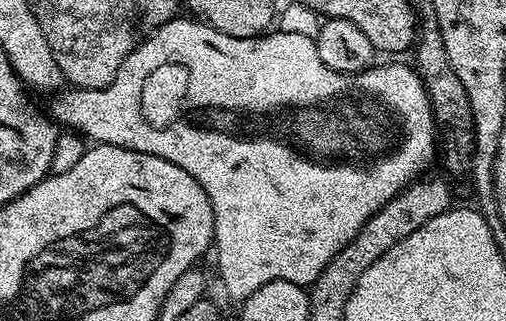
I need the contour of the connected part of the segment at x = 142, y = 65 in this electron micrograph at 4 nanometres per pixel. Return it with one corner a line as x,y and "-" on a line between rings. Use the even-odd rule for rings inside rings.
176,16
162,22
161,25
154,27
150,31
151,35
147,39
140,41
135,49
131,51
131,55
121,64
121,68
117,68
117,76
113,80
113,84
109,84
100,90
80,90
78,88
67,88
62,92
56,93
55,98
51,102
51,110
49,114
52,119
60,127
66,128
71,132
78,132
84,139
90,140
95,144
105,146
120,146
121,148
129,148
137,152
145,152
153,156
161,156
161,160
169,160
169,164
177,164
177,168
185,168
185,172
189,172
189,176
193,176
197,180
197,184
201,184
201,188
205,188
205,196
209,196
209,204
213,204
213,220
215,221
215,240
213,243
213,255
215,254
215,262
219,265
219,282
223,285
223,290
229,297
235,301
235,304
242,303
243,299
248,298
253,292
257,292
257,288
261,288
270,282
277,280
285,280
292,282
304,288
310,287
312,282
317,280
317,276
325,268
325,264
329,264
329,260
333,260
333,256
337,256
337,252
341,252
341,248
345,248
345,244
349,244
349,240
353,240
353,236
357,236
357,232
361,232
361,228
372,216
374,216
385,203
393,200
395,194
400,194
409,183
416,181
424,173
423,170
431,161
437,158
437,127
435,118
431,114
431,105
429,104
429,96
425,92
423,82
418,74
410,65
407,66
379,66
380,64
372,64
365,70
359,70
356,74
342,74
333,68
329,68
329,64
321,61
321,56
317,56
317,48
315,47
315,39
309,36
297,36
297,32
285,32
276,29
275,34
272,32
264,33
258,38
238,38
237,36
229,36
225,32
221,32
217,28
207,25
202,20
192,20
190,17

